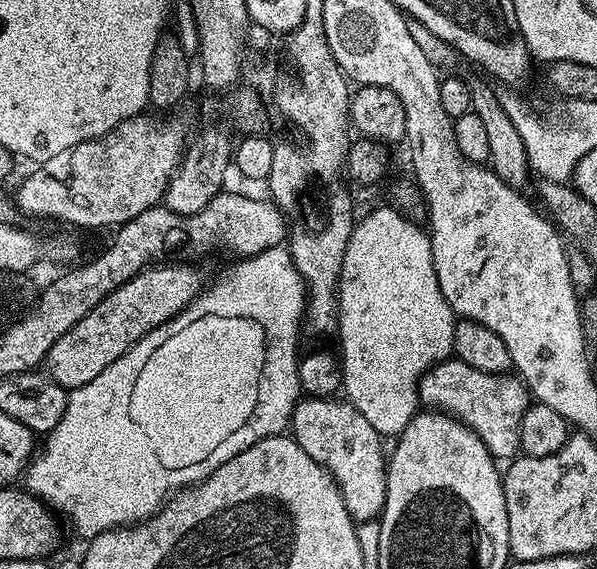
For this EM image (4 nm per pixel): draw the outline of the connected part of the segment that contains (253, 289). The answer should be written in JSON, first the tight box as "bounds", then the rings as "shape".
{"bounds":[25,260,305,539],"shape":[[[243,260],[235,263],[235,266],[233,266],[216,285],[210,285],[211,284],[208,284],[195,300],[190,301],[187,308],[181,310],[172,321],[166,321],[161,327],[149,331],[128,353],[121,355],[121,359],[109,363],[109,367],[105,367],[105,371],[101,371],[101,375],[97,375],[97,379],[89,379],[89,383],[70,390],[67,406],[65,407],[65,415],[61,419],[61,423],[57,423],[57,427],[53,432],[46,434],[44,441],[47,442],[45,442],[44,445],[42,442],[41,448],[32,456],[25,470],[25,482],[27,481],[27,485],[25,484],[26,492],[30,493],[32,497],[38,497],[40,501],[50,506],[52,510],[58,511],[60,514],[63,512],[64,515],[71,520],[72,527],[75,528],[84,539],[96,537],[96,535],[103,533],[106,529],[117,529],[147,520],[147,518],[152,517],[153,514],[158,513],[159,510],[163,508],[165,502],[172,496],[173,491],[186,489],[192,485],[198,485],[200,481],[206,481],[213,471],[217,471],[217,467],[221,467],[226,461],[233,459],[233,455],[237,455],[241,451],[253,447],[253,443],[257,443],[261,439],[280,436],[280,434],[290,426],[291,413],[295,410],[295,404],[301,400],[299,365],[291,365],[291,341],[301,341],[299,325],[304,324],[305,321],[305,317],[299,313],[299,285],[267,285],[267,277],[251,277],[251,265],[247,265]]]}

